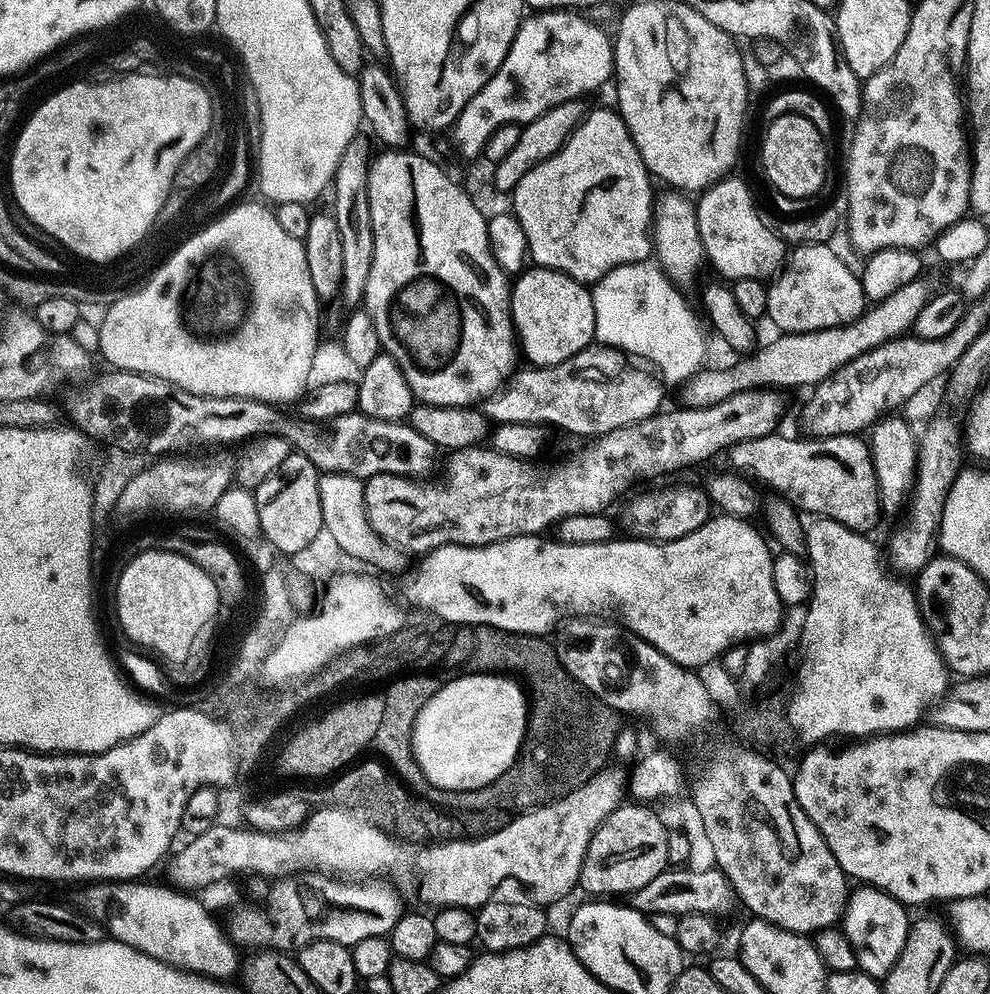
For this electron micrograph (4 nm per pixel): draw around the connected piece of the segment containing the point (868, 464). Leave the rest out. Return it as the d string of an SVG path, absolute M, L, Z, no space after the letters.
M773 434L743 440L727 449L728 460L737 468L739 475L751 478L757 485L769 484L778 495L782 496L792 508L801 513L813 512L816 518L833 520L856 532L867 533L868 528L876 524L876 519L882 516L880 507L880 492L876 489L876 471L872 465L872 454L867 443L860 441L859 435L825 436L811 438L812 440L791 440L788 436Z

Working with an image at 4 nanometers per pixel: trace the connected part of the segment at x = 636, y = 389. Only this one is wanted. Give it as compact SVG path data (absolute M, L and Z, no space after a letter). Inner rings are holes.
M593 342L588 347L583 348L578 354L574 354L570 358L566 358L560 364L545 364L543 366L524 366L512 373L508 377L506 383L501 387L500 391L495 392L494 395L488 397L486 403L483 405L482 411L489 421L495 422L497 425L504 423L522 423L534 424L539 426L546 426L546 424L553 424L556 428L565 428L568 432L573 432L576 436L592 436L591 438L603 438L609 432L625 428L631 424L641 424L643 420L649 420L654 414L652 408L652 384L648 381L648 376L644 372L639 372L636 368L631 368L627 364L625 353L621 352L619 348L610 348L607 344Z

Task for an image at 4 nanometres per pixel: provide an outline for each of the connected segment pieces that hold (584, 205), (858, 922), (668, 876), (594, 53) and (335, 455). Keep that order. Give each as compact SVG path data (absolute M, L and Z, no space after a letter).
M596 108L587 113L569 134L564 145L529 170L510 193L510 208L522 226L533 265L565 272L585 286L591 286L610 270L623 264L648 260L654 252L653 177L642 162L638 146L630 138L619 111Z
M856 886L851 889L848 905L844 908L842 927L856 951L859 971L877 978L890 974L894 962L898 962L898 954L902 954L902 946L906 946L910 927L908 912L909 909L899 900L877 888Z
M709 866L704 870L690 870L691 868L668 868L642 886L638 891L631 893L630 904L636 911L647 916L672 916L679 918L687 913L702 913L704 915L719 916L728 913L737 905L738 897L733 890L732 883L724 876L720 869Z
M540 10L535 14L529 15L527 18L521 20L520 29L518 34L514 38L514 42L510 46L510 50L506 54L506 58L502 62L503 68L512 68L512 70L520 70L522 68L522 82L518 84L550 84L550 88L556 84L556 101L561 104L567 100L574 100L577 98L587 97L587 92L592 92L595 88L600 88L604 83L611 81L614 76L614 44L610 39L609 33L608 36L595 24L592 20L587 20L587 15L581 14L576 10Z
M355 410L339 416L331 421L332 429L323 432L321 426L316 422L308 424L296 424L286 432L289 440L292 441L295 451L301 452L321 473L325 472L347 472L350 476L367 478L378 474L394 474L395 476L407 476L409 478L428 478L432 471L440 464L441 449L434 446L427 438L422 438L418 430L414 430L406 422L395 420L375 420L364 415L363 412Z

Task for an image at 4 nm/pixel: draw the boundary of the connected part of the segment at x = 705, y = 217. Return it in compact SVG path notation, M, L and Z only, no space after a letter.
M736 174L709 184L699 193L695 205L698 234L702 238L707 263L712 263L725 276L721 276L725 281L768 278L783 265L786 259L785 241L776 235L767 219L764 221L760 217L751 190Z

